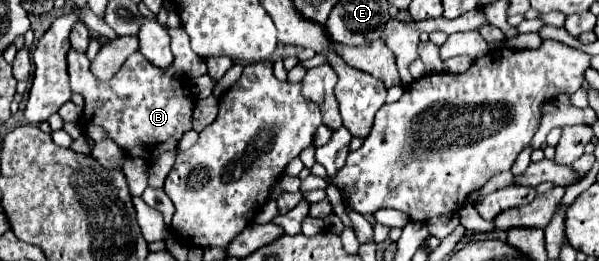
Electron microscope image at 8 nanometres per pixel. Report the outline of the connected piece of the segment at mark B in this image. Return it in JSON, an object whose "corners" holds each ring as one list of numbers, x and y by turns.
{"corners":[[70,49,70,89,72,93,80,93,86,101,80,127,90,139,102,141,104,137,110,137,124,149,126,155,142,157,148,165,152,165,160,153,176,149,182,133,192,129,194,93,190,79,174,79,172,75,166,75,162,69,148,63,148,59,138,51,132,53,120,71,106,83,96,81,88,67,90,61,86,55]]}

